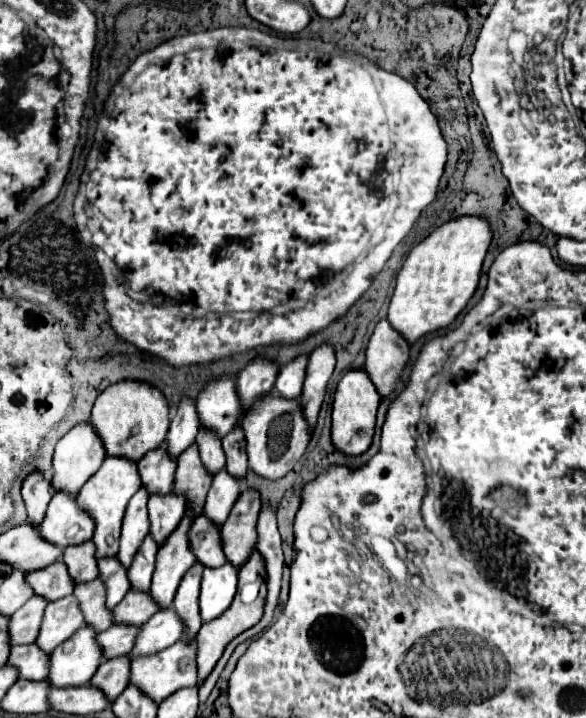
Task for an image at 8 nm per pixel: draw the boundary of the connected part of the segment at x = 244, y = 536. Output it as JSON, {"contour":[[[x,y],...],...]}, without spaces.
{"contour":[[[245,488],[235,502],[229,518],[221,528],[223,552],[237,568],[247,560],[257,542],[257,516],[261,510],[261,494],[253,488]]]}

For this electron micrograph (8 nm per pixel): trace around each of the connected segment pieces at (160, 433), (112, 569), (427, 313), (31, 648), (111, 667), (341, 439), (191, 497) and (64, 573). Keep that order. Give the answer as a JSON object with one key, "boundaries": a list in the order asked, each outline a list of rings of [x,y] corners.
{"boundaries":[[[[121,380],[99,394],[89,422],[99,432],[101,440],[107,448],[107,454],[141,460],[145,456],[145,452],[159,448],[167,438],[169,402],[159,388],[155,388],[147,382]]],[[[103,556],[99,558],[99,578],[107,586],[107,608],[113,608],[123,600],[125,592],[131,588],[127,578],[127,568],[119,562],[117,556]]],[[[459,216],[435,228],[407,256],[397,274],[397,286],[389,304],[389,322],[415,342],[427,332],[443,328],[465,308],[479,284],[483,258],[491,246],[493,230],[483,216]]],[[[31,642],[27,646],[25,644],[13,646],[9,664],[19,666],[19,678],[45,680],[51,660],[49,660],[49,654],[43,654],[43,650],[35,646],[35,642]]],[[[119,656],[115,660],[107,660],[99,666],[95,676],[91,678],[91,684],[103,690],[113,702],[129,684],[131,678],[131,660],[127,656]]],[[[349,370],[335,392],[335,400],[333,400],[333,430],[331,430],[331,438],[335,448],[343,450],[345,454],[363,454],[373,438],[373,428],[375,428],[375,414],[377,414],[377,406],[379,406],[379,392],[375,388],[375,384],[371,382],[369,374],[363,370]]],[[[191,444],[187,450],[183,450],[177,464],[179,466],[177,466],[173,490],[185,494],[187,506],[191,506],[195,514],[201,514],[203,500],[213,482],[213,474],[205,468],[197,444]]],[[[55,562],[55,564],[49,564],[47,568],[27,574],[27,584],[31,584],[35,594],[47,596],[47,600],[51,602],[73,594],[73,588],[75,588],[75,582],[71,580],[65,562]]]]}

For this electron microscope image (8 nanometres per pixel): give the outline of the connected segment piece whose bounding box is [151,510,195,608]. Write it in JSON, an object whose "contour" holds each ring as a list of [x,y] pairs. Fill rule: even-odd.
{"contour":[[[187,510],[179,528],[165,540],[165,544],[157,552],[157,566],[153,572],[151,596],[157,600],[161,608],[167,608],[173,602],[175,590],[183,578],[183,574],[195,564],[195,556],[191,554],[191,546],[187,540],[187,532],[195,520],[193,512]]]}

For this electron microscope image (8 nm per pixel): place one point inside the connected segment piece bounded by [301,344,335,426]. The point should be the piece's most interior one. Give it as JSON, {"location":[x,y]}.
{"location":[321,363]}

